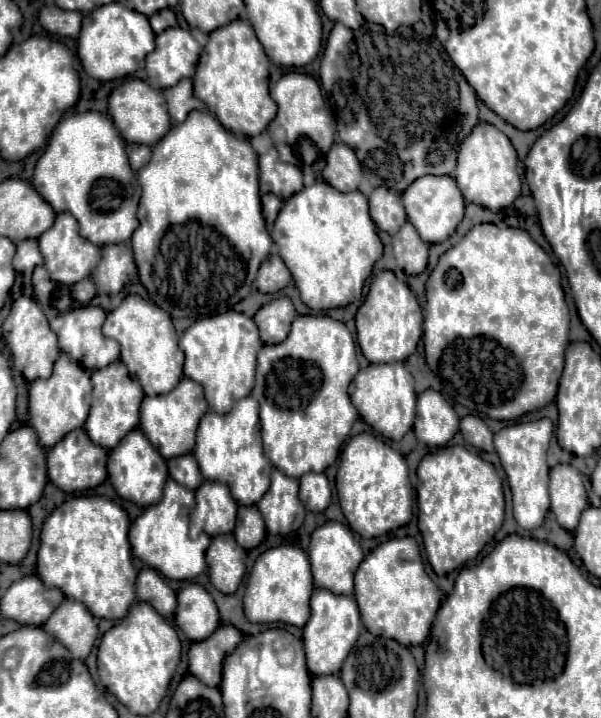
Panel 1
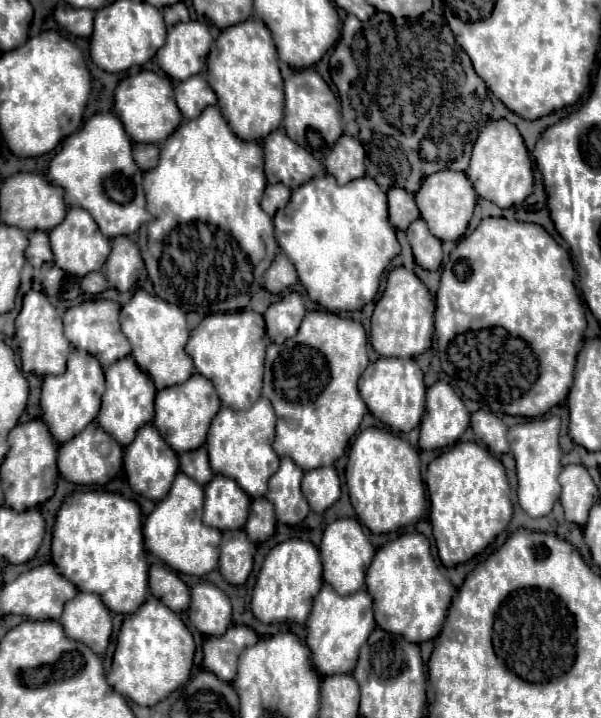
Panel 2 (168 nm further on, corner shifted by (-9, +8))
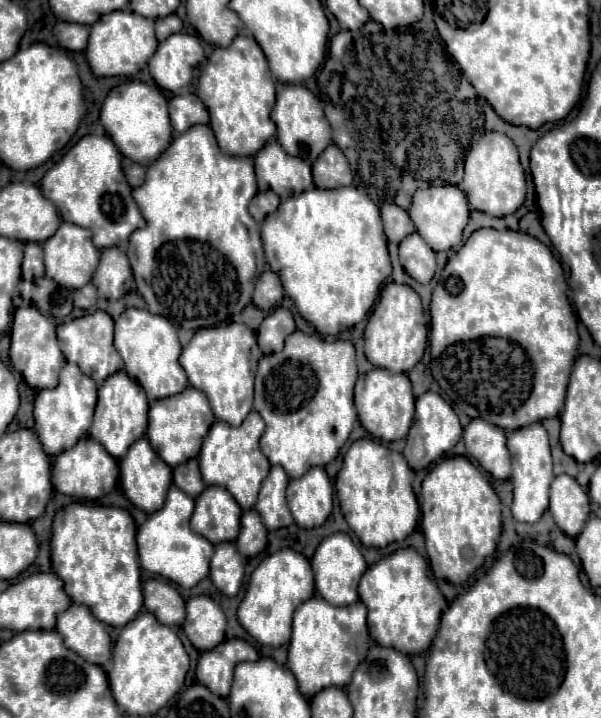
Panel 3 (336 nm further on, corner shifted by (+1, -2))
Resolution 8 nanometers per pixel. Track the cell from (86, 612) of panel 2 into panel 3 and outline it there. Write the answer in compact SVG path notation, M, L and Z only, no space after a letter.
M72 603L60 619L56 621L56 631L64 637L64 645L76 651L88 663L106 665L112 657L112 641L106 633L104 623L100 623L88 607Z

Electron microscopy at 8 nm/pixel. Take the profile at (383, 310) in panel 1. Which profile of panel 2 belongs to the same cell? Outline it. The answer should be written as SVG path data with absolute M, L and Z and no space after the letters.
M396 267L388 273L386 291L372 313L370 341L380 357L418 357L432 345L434 301L426 285L408 269Z

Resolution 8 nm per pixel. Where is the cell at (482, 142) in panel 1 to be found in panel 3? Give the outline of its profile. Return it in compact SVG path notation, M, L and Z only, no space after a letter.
M486 131L482 139L468 151L464 163L464 179L458 187L466 193L466 199L472 209L492 217L512 215L524 203L526 197L524 169L518 161L518 151L514 143L504 133Z

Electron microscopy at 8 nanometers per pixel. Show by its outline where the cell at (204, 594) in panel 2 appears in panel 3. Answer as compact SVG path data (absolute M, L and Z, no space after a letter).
M190 597L186 601L186 619L182 629L198 651L208 651L224 641L226 615L212 597Z

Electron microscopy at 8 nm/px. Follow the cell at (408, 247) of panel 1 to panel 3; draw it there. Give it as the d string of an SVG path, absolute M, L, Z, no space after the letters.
M412 233L400 243L400 263L404 271L418 283L430 283L436 271L434 251L420 239L418 233Z

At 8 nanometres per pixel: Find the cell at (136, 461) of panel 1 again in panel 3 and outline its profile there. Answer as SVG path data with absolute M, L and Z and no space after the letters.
M146 437L132 443L128 453L120 459L120 485L126 497L146 513L154 513L164 505L164 495L172 485L172 469L156 455L156 451L152 451Z

